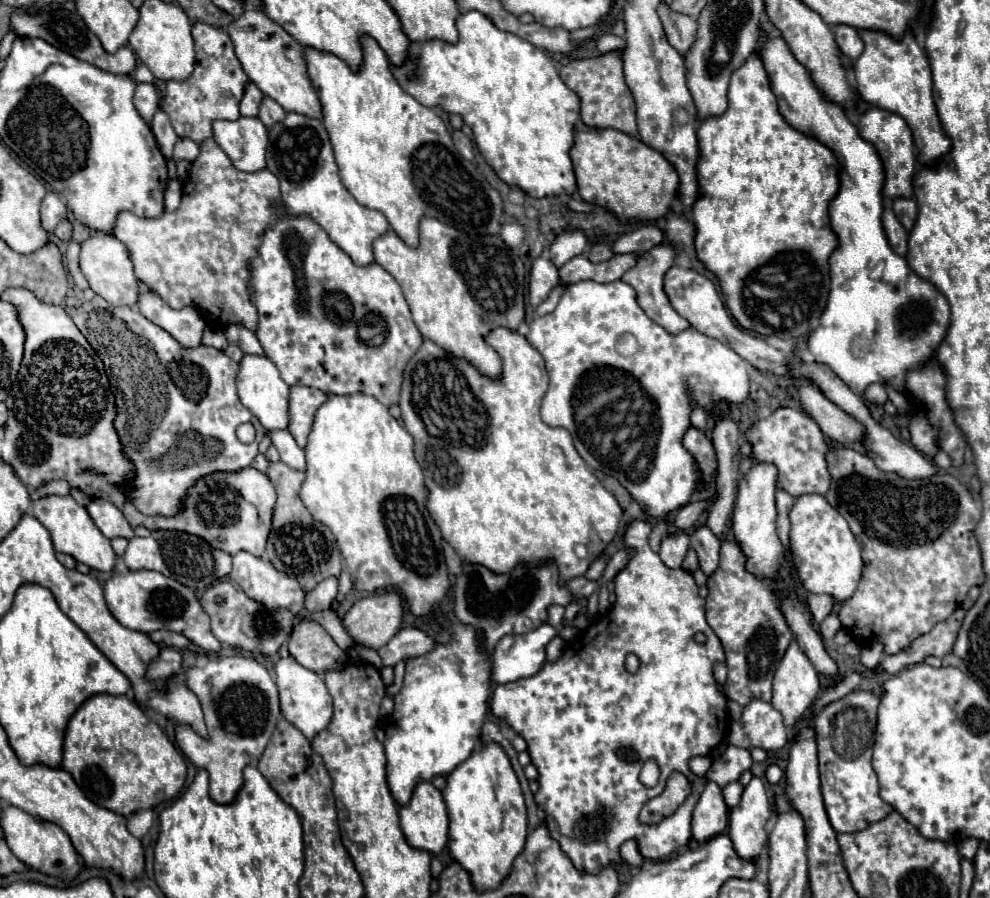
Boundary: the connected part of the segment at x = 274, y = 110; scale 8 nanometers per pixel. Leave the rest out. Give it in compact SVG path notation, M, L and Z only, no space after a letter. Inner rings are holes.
M262 97L262 103L260 103L260 109L258 109L258 119L266 125L266 127L272 127L276 121L280 121L280 117L284 117L284 109L270 97Z

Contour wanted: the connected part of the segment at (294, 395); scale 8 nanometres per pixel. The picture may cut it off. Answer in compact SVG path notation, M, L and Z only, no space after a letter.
M290 387L290 399L288 399L288 431L296 439L300 447L306 445L308 429L312 427L312 417L316 409L328 399L326 393L314 387Z

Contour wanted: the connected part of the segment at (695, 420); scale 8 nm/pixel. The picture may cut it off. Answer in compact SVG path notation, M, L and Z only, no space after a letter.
M692 405L692 417L690 417L690 421L692 421L692 425L698 431L706 431L708 429L708 415L704 411L700 411L700 409L696 409L694 405Z

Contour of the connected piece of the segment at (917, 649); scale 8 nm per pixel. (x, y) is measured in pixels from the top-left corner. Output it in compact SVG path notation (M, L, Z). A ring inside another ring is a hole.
M956 609L952 613L952 617L948 617L946 621L942 621L938 625L934 625L930 633L926 633L926 635L918 637L916 641L912 641L910 647L898 651L896 655L884 655L882 661L878 663L876 671L896 675L900 669L924 661L926 655L944 657L946 653L952 651L952 645L956 641L956 635L960 631L964 615L966 615L964 609Z

